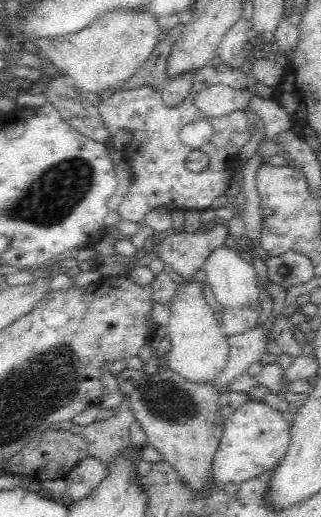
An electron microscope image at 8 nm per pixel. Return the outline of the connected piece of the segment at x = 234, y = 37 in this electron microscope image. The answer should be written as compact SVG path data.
M245 18L237 20L221 40L218 55L221 61L233 68L241 68L250 61L248 41L251 34L250 21Z

